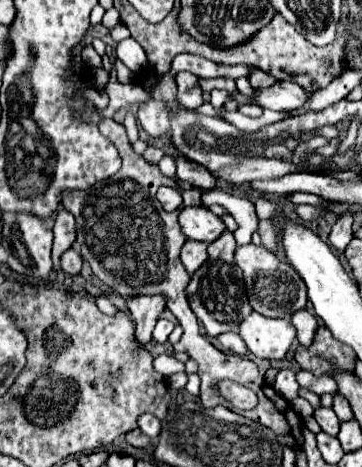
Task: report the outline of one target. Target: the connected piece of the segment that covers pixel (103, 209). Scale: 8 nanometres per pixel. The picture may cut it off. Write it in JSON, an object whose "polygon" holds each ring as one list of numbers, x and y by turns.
{"polygon":[[104,119,100,131,120,151,122,169,116,173,116,181,112,179,100,181,90,189,66,191,62,195,62,205,76,217,76,233,78,233,76,243,80,247,80,255,90,263,94,275,124,299,138,297,138,295,162,295,166,299,166,307,172,311,172,315,178,319,178,323,184,329,184,335,174,345,174,351,184,351,188,353,190,359,198,363,198,375,202,381,200,401,204,407,216,407,216,405,224,405,228,409,232,407,228,401,224,401,220,395,212,391,212,385,218,379,232,379,240,385,248,385,248,389,252,389,258,395,258,405,252,411,236,409,236,413,242,413,244,417,260,421,264,427,272,429,276,433,278,443,290,449,300,449,302,445,300,417,296,415,292,405,286,399,282,399,266,379,260,377,256,363,236,353,218,351,198,331,198,321,184,295,184,287,188,285,190,275,186,273,180,261,180,249,186,241,186,235,182,233,178,223,180,209,176,209,174,219,162,219,164,209,156,199,156,191,160,185,178,187,178,183,170,177,164,177,158,165,148,163,142,155,134,153,122,123,116,123,114,119]]}

